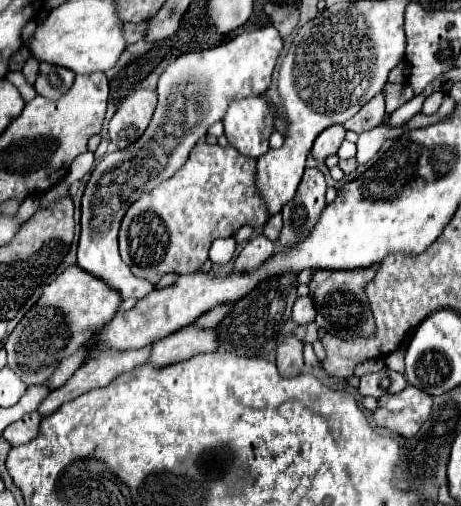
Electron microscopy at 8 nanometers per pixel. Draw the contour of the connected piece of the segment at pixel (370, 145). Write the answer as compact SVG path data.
M381 124L381 126L377 126L377 128L369 130L369 132L359 134L359 140L357 140L357 162L359 164L369 162L379 152L379 148L383 146L383 142L389 140L389 138L401 136L403 130L405 130L405 126L407 124L397 126L397 128L389 128L385 124Z

